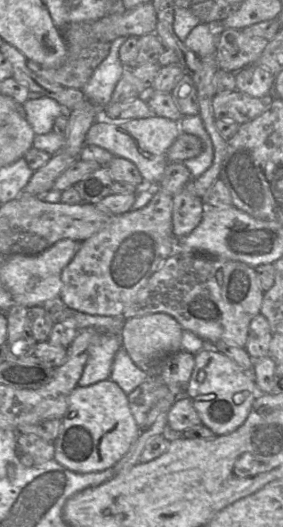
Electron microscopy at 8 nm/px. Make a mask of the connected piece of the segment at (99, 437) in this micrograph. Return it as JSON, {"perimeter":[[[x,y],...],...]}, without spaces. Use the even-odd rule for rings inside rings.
{"perimeter":[[[106,379],[86,387],[78,385],[68,397],[68,408],[54,440],[53,459],[76,473],[103,471],[113,467],[129,451],[138,429],[127,394],[117,383]]]}

